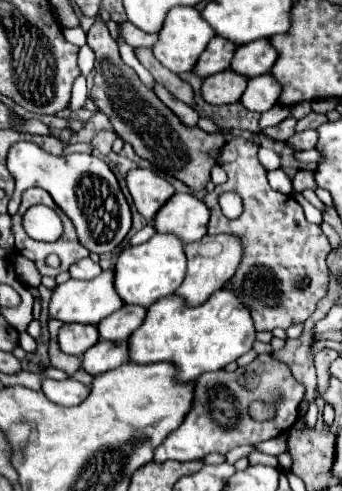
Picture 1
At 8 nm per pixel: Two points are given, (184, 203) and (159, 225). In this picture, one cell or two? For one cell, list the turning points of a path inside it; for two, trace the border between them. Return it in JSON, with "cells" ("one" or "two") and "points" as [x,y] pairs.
{"cells":"one","points":[[173,218]]}

